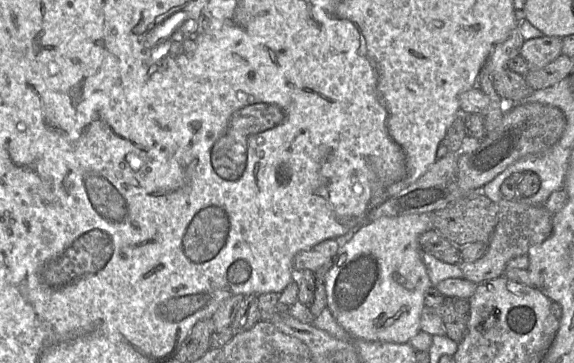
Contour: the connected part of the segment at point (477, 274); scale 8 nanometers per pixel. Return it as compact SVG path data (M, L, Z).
M520 198L505 199L498 203L498 222L488 243L487 251L480 259L467 263L462 260L459 266L463 279L480 284L501 277L508 262L518 256L527 255L529 249L541 244L552 232L553 215L542 206L524 203Z

